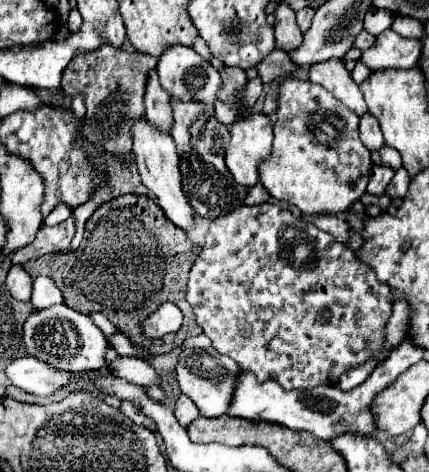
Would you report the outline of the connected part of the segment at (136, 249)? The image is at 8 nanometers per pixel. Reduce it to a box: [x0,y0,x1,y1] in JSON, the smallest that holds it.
[23,194,201,356]

